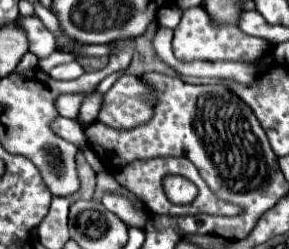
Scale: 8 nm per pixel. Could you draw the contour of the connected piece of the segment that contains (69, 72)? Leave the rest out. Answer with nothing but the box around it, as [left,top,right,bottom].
[50,60,84,80]

